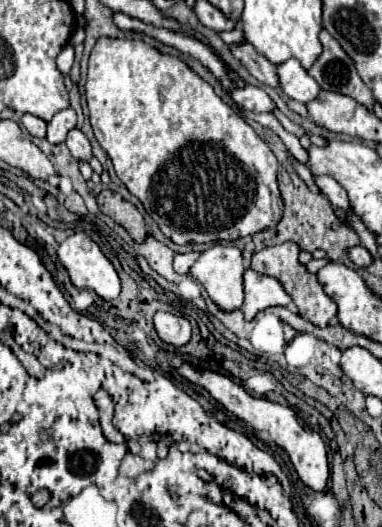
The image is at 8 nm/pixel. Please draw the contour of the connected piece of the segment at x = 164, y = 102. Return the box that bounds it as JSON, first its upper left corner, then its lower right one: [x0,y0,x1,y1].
[86,37,284,245]

